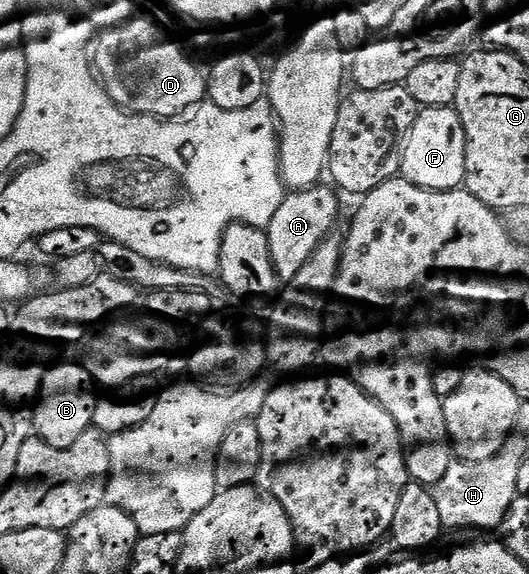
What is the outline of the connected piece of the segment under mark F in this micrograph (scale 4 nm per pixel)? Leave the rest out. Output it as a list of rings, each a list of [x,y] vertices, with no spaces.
[[[455,108],[421,111],[410,135],[404,140],[404,154],[400,164],[403,180],[423,189],[444,193],[447,189],[459,189],[463,186],[465,167],[466,135]]]

